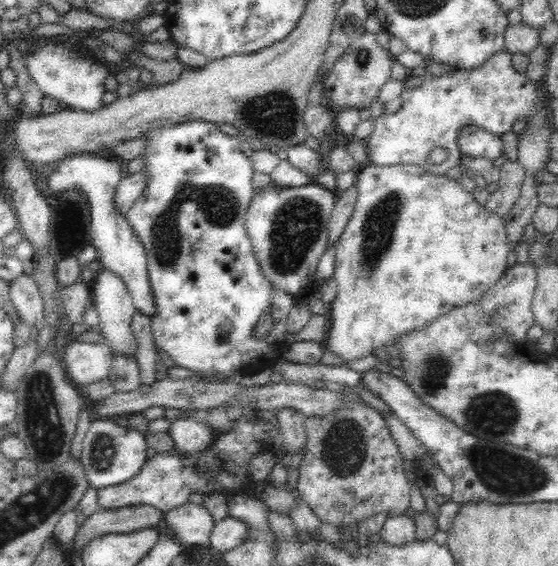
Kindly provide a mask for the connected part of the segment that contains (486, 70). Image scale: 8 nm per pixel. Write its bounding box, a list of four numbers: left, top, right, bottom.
[365,50,540,176]

